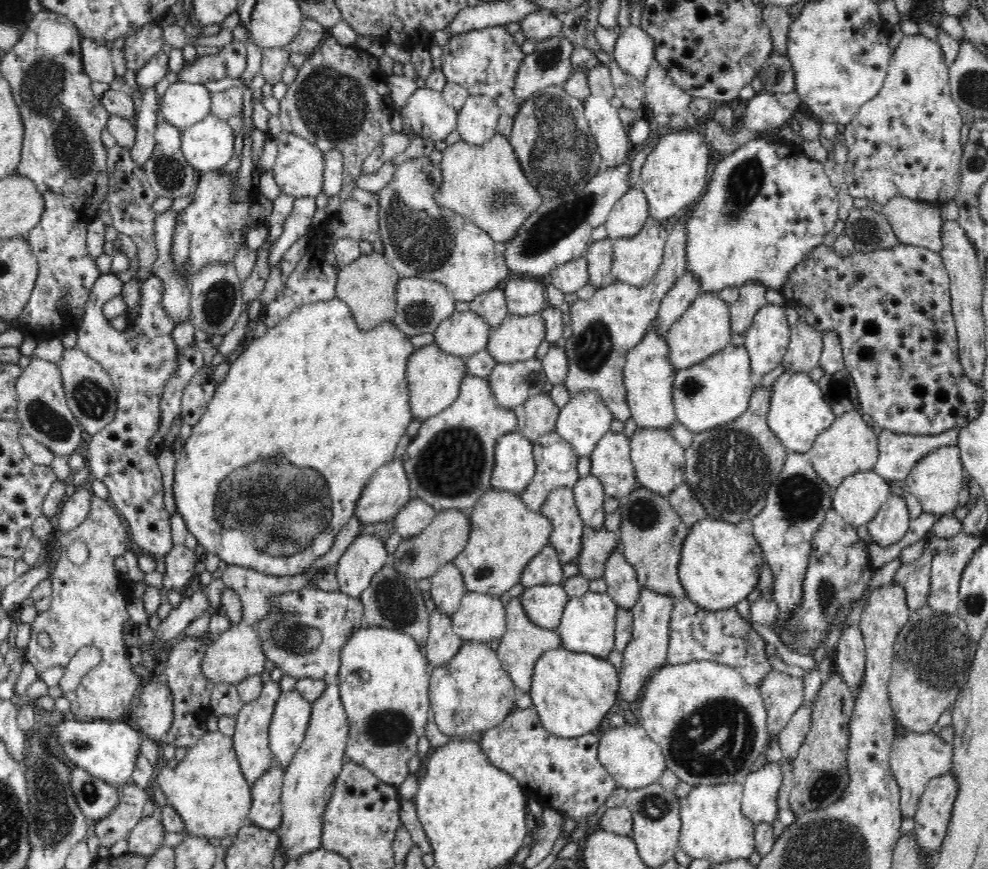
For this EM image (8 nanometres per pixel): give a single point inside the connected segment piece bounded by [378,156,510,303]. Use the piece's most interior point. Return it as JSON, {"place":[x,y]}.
{"place":[421,239]}

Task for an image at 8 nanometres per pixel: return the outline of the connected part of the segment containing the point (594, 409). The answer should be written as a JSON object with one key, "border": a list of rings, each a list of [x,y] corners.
{"border":[[[585,391],[577,393],[559,409],[555,431],[579,458],[589,457],[600,438],[610,431],[613,420],[600,395]]]}

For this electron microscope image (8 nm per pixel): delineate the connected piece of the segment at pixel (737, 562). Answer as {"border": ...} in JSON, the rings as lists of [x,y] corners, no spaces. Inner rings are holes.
{"border":[[[706,518],[689,528],[686,541],[682,544],[678,564],[678,580],[685,597],[709,611],[735,607],[754,590],[760,578],[763,552],[752,535],[751,523],[736,524]]]}

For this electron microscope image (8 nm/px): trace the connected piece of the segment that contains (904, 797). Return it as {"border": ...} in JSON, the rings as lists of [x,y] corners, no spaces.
{"border":[[[907,732],[899,736],[890,754],[890,769],[894,774],[898,787],[900,788],[900,811],[902,818],[912,819],[918,809],[922,793],[926,786],[934,779],[946,775],[952,768],[952,744],[946,744],[938,733],[912,733]]]}

